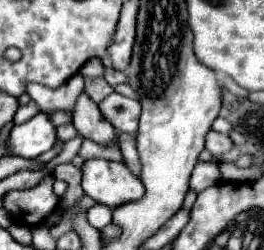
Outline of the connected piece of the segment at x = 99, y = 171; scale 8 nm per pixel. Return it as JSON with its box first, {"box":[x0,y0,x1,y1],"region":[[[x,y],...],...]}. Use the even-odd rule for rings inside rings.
{"box":[81,158,145,208],"region":[[[101,158],[85,160],[81,166],[81,186],[87,196],[109,208],[139,200],[145,190],[137,176],[121,162],[107,162]]]}

